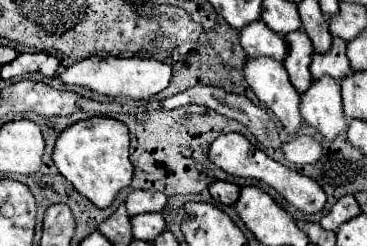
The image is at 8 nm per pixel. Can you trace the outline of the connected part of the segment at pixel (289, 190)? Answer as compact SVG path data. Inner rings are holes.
M227 133L227 135L221 135L219 139L215 139L209 147L209 155L213 159L213 163L217 163L217 167L221 167L223 171L231 173L231 175L237 175L237 177L251 177L251 179L259 179L259 181L265 181L269 183L271 187L277 189L277 193L281 193L293 207L297 207L299 211L305 211L305 213L317 213L323 209L325 205L325 193L323 189L319 187L319 183L307 175L301 175L301 173L295 173L293 169L273 161L269 155L265 155L261 149L257 149L255 145L251 145L243 135L239 133Z

